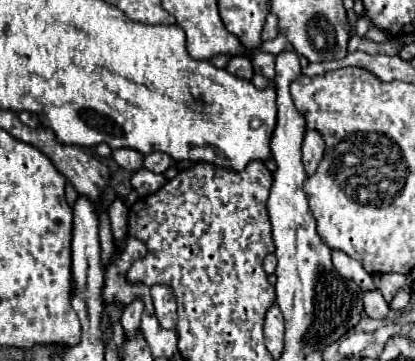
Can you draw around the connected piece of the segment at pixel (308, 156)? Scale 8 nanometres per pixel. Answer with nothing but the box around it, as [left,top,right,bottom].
[301,131,325,177]

